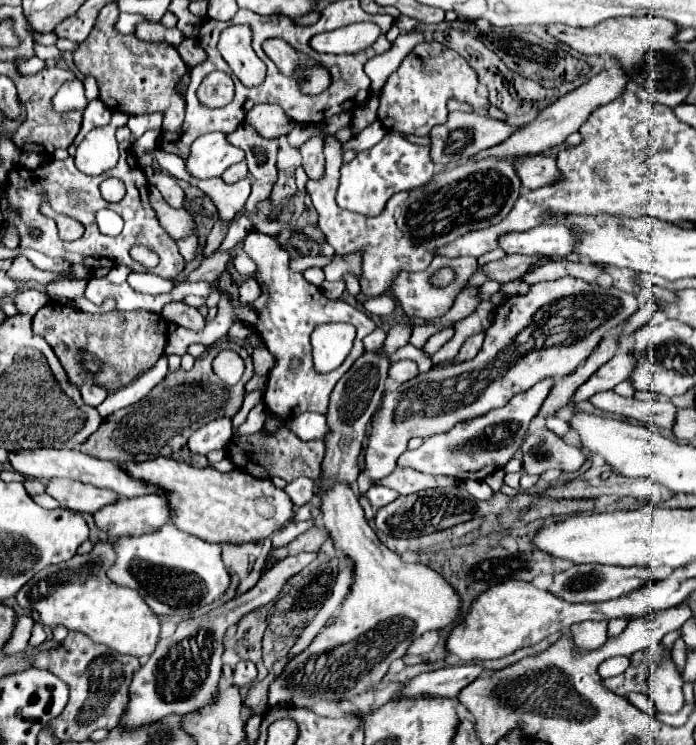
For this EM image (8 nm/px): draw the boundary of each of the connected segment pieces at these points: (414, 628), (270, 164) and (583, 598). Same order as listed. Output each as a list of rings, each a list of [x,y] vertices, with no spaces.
[[[346,484],[332,486],[320,498],[322,498],[320,506],[322,524],[326,526],[330,540],[334,542],[336,552],[352,562],[354,582],[350,586],[348,596],[342,602],[340,614],[334,616],[332,624],[324,626],[304,652],[290,658],[284,672],[268,686],[268,708],[302,706],[312,710],[312,706],[318,700],[340,702],[340,700],[350,700],[360,692],[366,692],[370,686],[376,686],[382,680],[382,676],[388,672],[388,666],[396,658],[402,658],[406,654],[406,648],[414,638],[422,636],[424,632],[440,630],[452,624],[460,608],[458,594],[438,572],[418,562],[402,562],[398,554],[388,550],[378,540],[376,532],[368,526],[368,520],[364,518],[364,510],[358,504],[358,496],[352,492],[350,486]]]
[[[240,124],[238,130],[230,134],[230,142],[246,152],[248,172],[254,178],[246,208],[256,210],[254,204],[262,198],[268,198],[276,182],[278,138],[264,138],[250,124]]]
[[[580,564],[572,566],[566,572],[554,574],[554,582],[550,584],[548,592],[554,596],[568,600],[568,602],[606,602],[620,598],[626,592],[632,592],[636,588],[642,588],[642,584],[654,582],[650,570],[646,568],[622,568],[622,566],[602,566],[602,564]]]

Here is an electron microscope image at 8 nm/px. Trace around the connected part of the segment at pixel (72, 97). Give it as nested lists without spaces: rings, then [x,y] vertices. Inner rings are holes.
[[[64,82],[64,86],[60,86],[58,94],[52,100],[54,108],[58,112],[70,112],[70,110],[84,110],[88,100],[84,96],[84,86],[82,82]]]

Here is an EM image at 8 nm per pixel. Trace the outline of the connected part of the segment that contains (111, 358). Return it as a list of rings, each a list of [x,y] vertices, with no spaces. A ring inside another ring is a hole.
[[[60,302],[42,306],[34,316],[32,328],[52,346],[72,384],[96,384],[106,390],[120,390],[146,372],[164,354],[162,340],[168,340],[168,322],[160,314],[148,310],[88,314],[74,312]]]

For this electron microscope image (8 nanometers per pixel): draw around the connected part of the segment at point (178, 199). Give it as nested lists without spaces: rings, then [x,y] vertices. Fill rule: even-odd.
[[[156,172],[152,176],[146,176],[146,184],[150,188],[158,188],[162,198],[172,206],[172,208],[180,208],[182,202],[184,202],[184,190],[178,186],[176,178],[168,176],[168,174],[162,174],[162,172]]]

